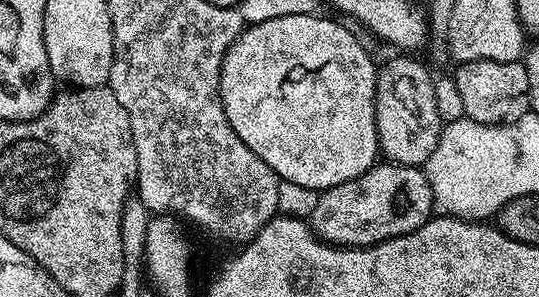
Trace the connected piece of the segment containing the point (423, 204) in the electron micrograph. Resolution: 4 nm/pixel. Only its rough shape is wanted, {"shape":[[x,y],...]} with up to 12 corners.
{"shape":[[378,161],[316,195],[332,246],[415,232],[434,213],[420,166]]}

